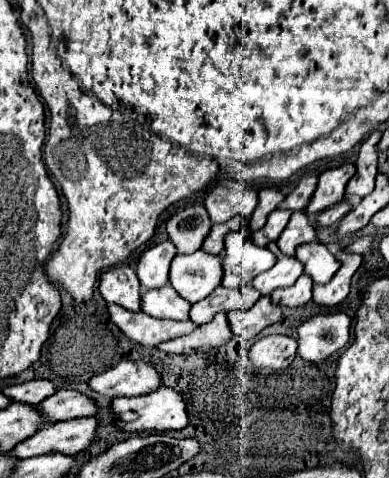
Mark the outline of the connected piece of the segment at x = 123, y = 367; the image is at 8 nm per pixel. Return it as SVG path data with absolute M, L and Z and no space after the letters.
M138 358L138 360L120 360L114 368L96 374L90 378L90 388L98 394L118 398L118 396L140 396L152 392L160 386L160 372Z

